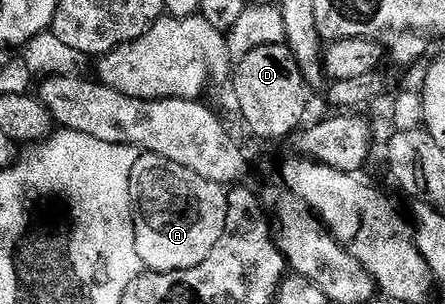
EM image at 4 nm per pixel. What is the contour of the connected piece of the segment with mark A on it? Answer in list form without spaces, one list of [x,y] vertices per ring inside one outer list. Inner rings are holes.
[[[138,154],[135,169],[131,173],[131,197],[135,221],[135,249],[139,249],[142,268],[151,271],[191,269],[207,261],[207,257],[211,257],[211,249],[215,249],[215,245],[219,245],[219,237],[223,237],[229,208],[226,188],[215,181],[207,181],[207,177],[199,177],[199,173],[177,165],[175,161],[167,161],[167,157]]]

